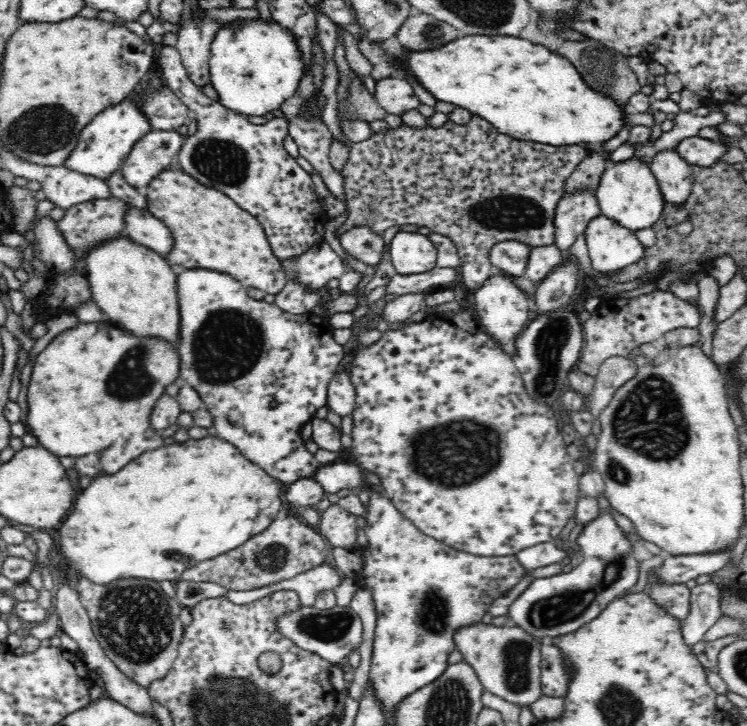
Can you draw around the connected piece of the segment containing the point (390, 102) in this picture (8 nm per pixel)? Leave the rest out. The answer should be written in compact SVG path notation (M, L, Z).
M392 76L378 80L374 97L390 115L400 116L409 111L420 111L422 103L416 89L406 78Z

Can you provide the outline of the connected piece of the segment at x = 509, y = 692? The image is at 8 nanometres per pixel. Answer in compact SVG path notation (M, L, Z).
M482 621L467 624L465 627L457 628L453 634L455 648L461 652L464 662L470 664L476 671L480 682L486 691L509 700L522 706L523 704L531 705L536 702L543 693L541 691L541 654L539 651L538 638L527 633L522 627L487 624Z

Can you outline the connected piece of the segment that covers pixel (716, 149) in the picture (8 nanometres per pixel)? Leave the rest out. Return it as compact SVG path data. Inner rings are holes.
M691 136L684 138L678 146L678 153L692 166L698 165L702 168L710 168L713 164L726 156L730 145L712 141L703 137Z

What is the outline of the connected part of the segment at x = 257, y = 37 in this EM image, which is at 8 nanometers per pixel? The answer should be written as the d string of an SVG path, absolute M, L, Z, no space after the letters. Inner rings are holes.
M238 19L214 34L209 60L211 85L220 95L220 104L244 116L263 116L281 109L299 87L306 63L297 37L270 19Z

